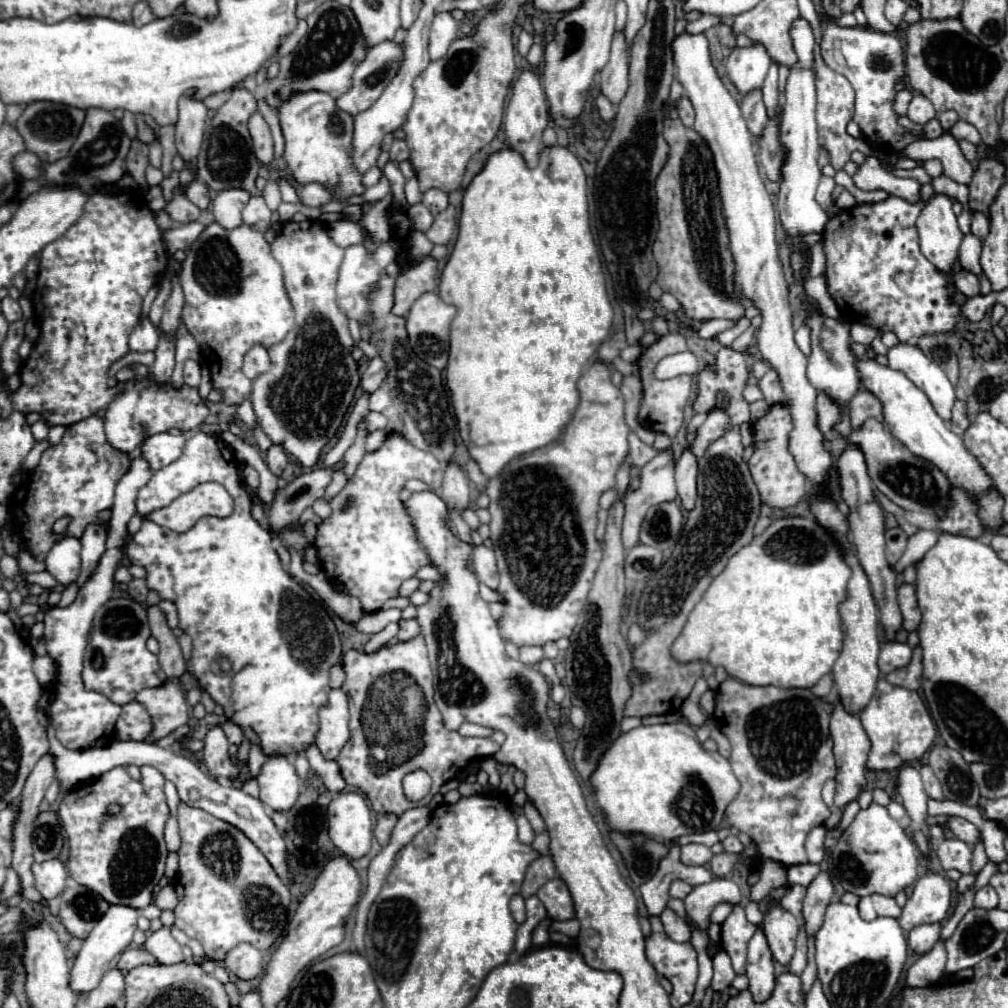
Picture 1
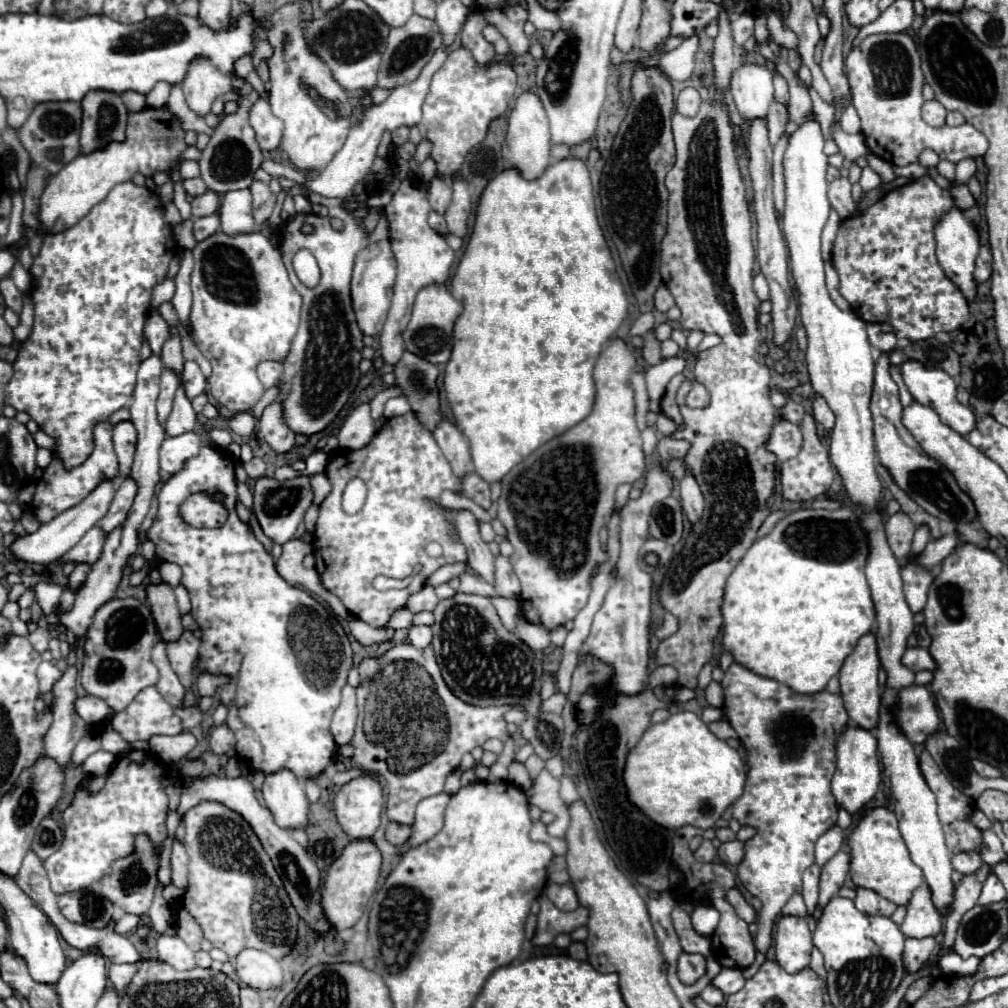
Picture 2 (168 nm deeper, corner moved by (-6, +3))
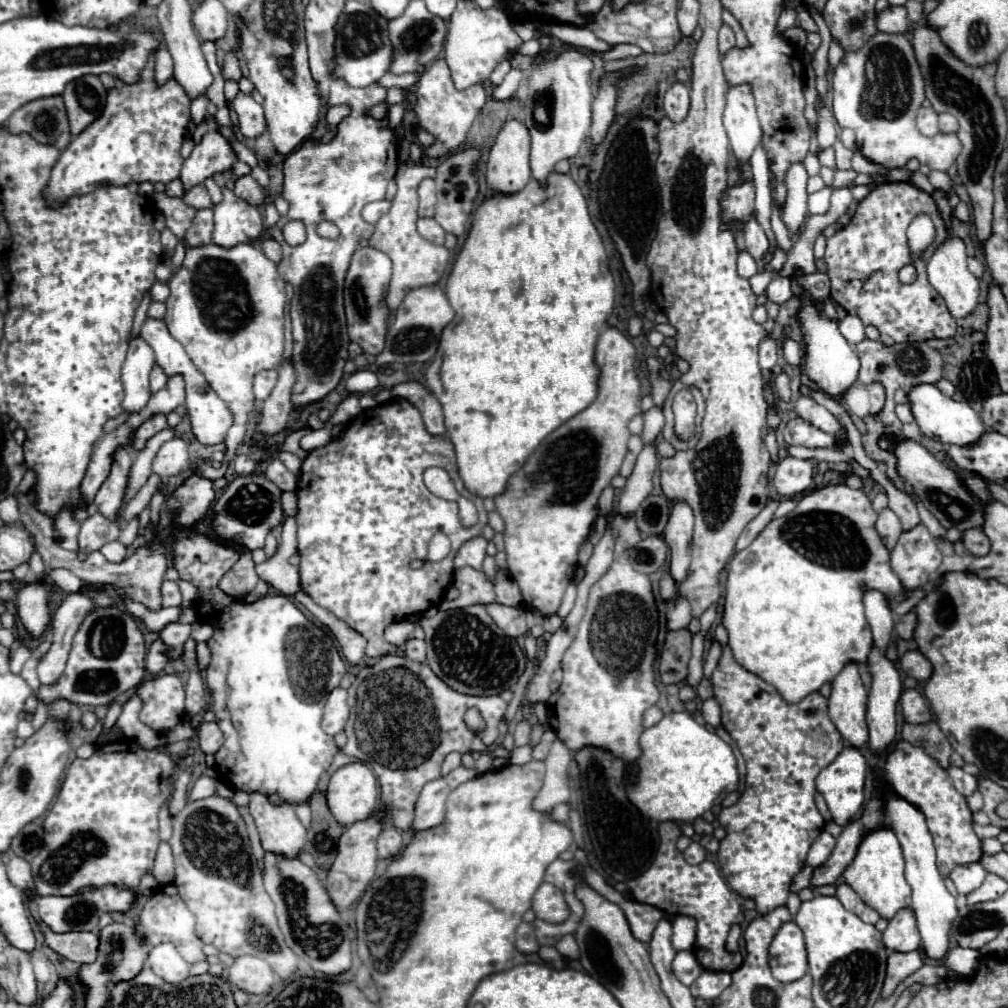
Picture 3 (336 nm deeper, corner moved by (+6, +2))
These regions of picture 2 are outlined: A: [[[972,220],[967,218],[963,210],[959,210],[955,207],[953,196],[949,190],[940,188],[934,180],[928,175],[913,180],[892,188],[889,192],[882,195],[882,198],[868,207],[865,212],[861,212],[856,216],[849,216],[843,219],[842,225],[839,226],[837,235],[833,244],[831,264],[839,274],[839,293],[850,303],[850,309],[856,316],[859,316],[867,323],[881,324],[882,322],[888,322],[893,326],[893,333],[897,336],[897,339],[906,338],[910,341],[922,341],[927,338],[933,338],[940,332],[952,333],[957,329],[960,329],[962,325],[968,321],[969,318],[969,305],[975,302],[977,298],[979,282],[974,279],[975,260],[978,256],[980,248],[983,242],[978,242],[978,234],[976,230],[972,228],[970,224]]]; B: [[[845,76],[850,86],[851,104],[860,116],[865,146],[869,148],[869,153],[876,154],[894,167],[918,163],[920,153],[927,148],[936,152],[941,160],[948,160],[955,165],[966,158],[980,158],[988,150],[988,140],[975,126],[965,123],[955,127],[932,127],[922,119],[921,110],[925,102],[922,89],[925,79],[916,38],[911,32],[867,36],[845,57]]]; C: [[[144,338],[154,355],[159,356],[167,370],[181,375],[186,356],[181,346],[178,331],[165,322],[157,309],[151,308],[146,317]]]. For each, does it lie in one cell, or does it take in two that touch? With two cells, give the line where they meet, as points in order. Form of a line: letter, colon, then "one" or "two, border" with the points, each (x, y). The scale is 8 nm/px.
A: two, border (954, 207), (935, 224), (935, 255), (943, 273), (954, 284), (968, 305)
B: one
C: two, border (171, 327), (170, 336), (161, 346), (159, 355)

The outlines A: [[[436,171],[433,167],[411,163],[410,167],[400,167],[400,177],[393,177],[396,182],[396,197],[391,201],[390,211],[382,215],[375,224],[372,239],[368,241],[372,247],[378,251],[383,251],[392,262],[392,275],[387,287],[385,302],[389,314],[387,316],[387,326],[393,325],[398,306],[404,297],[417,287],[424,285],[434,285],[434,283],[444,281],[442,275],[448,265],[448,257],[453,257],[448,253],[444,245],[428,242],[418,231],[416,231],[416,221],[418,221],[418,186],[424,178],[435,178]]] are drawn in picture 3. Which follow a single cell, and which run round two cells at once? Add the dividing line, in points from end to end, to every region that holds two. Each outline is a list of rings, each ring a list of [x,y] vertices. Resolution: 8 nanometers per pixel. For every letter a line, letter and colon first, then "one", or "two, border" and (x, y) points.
A: one

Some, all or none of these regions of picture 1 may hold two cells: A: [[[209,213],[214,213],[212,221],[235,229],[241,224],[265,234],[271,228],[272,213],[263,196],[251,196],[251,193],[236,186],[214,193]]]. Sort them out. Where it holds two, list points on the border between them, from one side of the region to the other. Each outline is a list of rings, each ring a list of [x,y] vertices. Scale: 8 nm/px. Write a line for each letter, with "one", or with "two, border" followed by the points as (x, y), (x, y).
A: two, border (251, 196), (245, 202), (240, 214), (243, 223)

